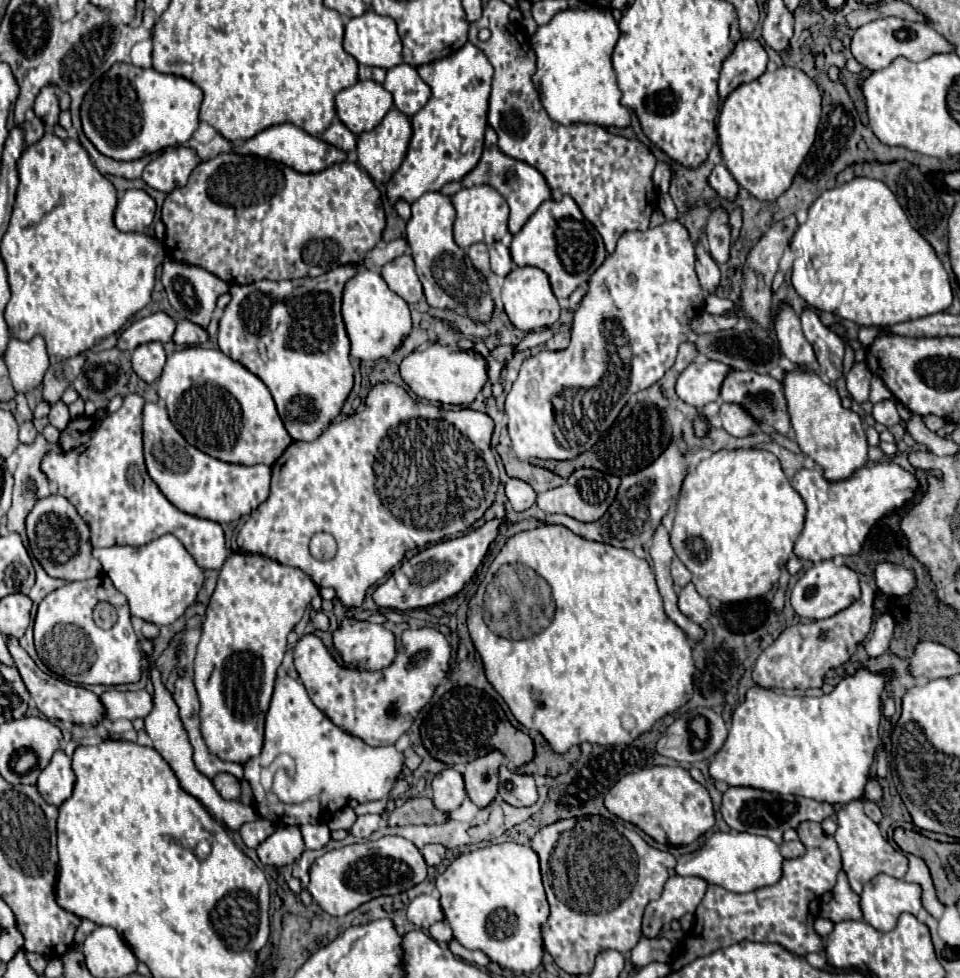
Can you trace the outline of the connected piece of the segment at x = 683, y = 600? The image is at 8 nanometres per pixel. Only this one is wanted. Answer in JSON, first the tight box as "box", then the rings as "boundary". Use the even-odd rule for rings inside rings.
{"box":[679,584,711,624],"boundary":[[[687,584],[681,590],[681,594],[679,594],[679,610],[687,618],[691,618],[693,622],[697,622],[697,624],[703,624],[709,618],[709,614],[711,614],[707,598],[699,596],[699,592],[695,590],[693,584]]]}

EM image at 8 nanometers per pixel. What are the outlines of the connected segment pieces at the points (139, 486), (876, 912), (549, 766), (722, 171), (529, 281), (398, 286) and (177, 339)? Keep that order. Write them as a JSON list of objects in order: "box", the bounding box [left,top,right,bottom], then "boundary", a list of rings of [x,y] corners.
[{"box":[41,394,227,570],"boundary":[[[139,394],[125,396],[123,406],[101,422],[87,444],[71,452],[47,450],[41,460],[41,472],[45,472],[49,482],[57,484],[59,494],[65,496],[87,522],[93,548],[117,544],[143,546],[163,534],[173,534],[201,568],[219,570],[227,560],[221,524],[177,510],[147,474],[141,440],[143,404],[145,400]]]},{"box":[861,874,921,932],"boundary":[[[887,874],[875,876],[861,892],[863,920],[879,932],[895,928],[903,912],[917,914],[921,910],[921,888]]]},{"box":[519,730,579,778],"boundary":[[[529,730],[529,736],[535,742],[535,758],[529,764],[519,768],[521,774],[543,774],[543,776],[555,778],[567,772],[569,766],[579,758],[579,746],[573,746],[565,754],[557,754],[537,730]]]},{"box":[709,164,739,200],"boundary":[[[717,164],[709,176],[709,184],[715,188],[715,192],[723,198],[729,198],[729,200],[735,200],[737,198],[737,192],[739,192],[739,186],[735,182],[735,178],[731,176],[731,172],[725,168],[725,164]]]},{"box":[501,266,559,332],"boundary":[[[523,266],[523,268],[513,268],[503,282],[501,288],[501,300],[505,306],[505,312],[511,320],[511,324],[523,332],[531,332],[531,330],[541,330],[541,328],[549,328],[553,322],[559,320],[559,302],[553,296],[549,278],[545,276],[543,270],[535,268],[535,266]]]},{"box":[381,254,424,304],"boundary":[[[401,254],[389,264],[381,268],[381,276],[389,284],[389,288],[399,294],[407,304],[414,304],[424,296],[423,286],[415,272],[415,264],[411,254]]]},{"box":[173,320,207,346],"boundary":[[[177,320],[173,342],[179,346],[201,346],[207,342],[207,332],[189,320]]]}]

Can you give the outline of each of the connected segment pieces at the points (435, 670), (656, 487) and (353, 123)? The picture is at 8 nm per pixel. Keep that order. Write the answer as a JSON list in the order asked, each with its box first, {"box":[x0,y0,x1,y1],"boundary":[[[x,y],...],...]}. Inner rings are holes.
[{"box":[293,628,453,746],"boundary":[[[437,628],[405,630],[401,636],[401,650],[395,662],[379,672],[351,670],[339,666],[315,634],[305,634],[293,646],[293,664],[299,678],[313,700],[331,722],[361,738],[369,746],[395,744],[403,732],[409,730],[417,714],[427,706],[435,688],[449,670],[453,648]]]},{"box":[543,440,687,550],"boundary":[[[671,440],[669,446],[661,452],[661,456],[657,456],[657,460],[653,460],[653,464],[649,464],[649,468],[643,468],[641,472],[633,472],[633,474],[621,478],[621,486],[617,490],[615,502],[609,506],[609,510],[597,522],[583,524],[565,514],[547,516],[547,518],[543,518],[543,522],[563,524],[563,526],[571,528],[577,536],[583,536],[583,538],[595,540],[595,542],[605,542],[605,544],[611,544],[617,548],[633,550],[635,546],[645,546],[653,538],[653,532],[659,528],[663,518],[669,514],[673,500],[679,496],[685,474],[687,474],[687,456],[679,450],[677,440]]]},{"box":[335,80,393,134],"boundary":[[[359,80],[335,96],[339,120],[355,134],[373,130],[393,106],[393,96],[383,84],[373,80]]]}]

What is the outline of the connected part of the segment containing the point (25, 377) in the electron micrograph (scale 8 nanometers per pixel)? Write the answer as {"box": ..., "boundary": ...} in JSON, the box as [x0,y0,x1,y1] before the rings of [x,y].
{"box":[5,336,49,394],"boundary":[[[33,336],[31,342],[11,338],[9,348],[5,352],[5,364],[15,392],[17,394],[31,392],[43,382],[43,376],[49,368],[45,340],[41,340],[41,336]]]}

